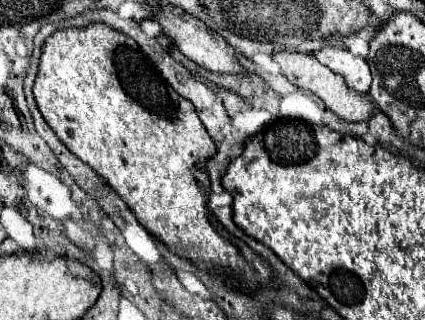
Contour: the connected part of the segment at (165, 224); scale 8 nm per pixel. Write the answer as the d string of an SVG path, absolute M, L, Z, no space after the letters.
M95 22L81 28L65 28L51 34L39 58L39 72L33 96L45 122L59 140L85 164L89 164L129 206L135 218L161 242L179 256L189 258L199 268L223 266L231 274L241 276L247 284L235 284L237 290L269 284L271 268L245 242L231 236L209 212L207 196L211 192L203 162L215 154L215 144L201 124L191 102L183 100L155 72L153 64L139 50L139 44L127 34Z

